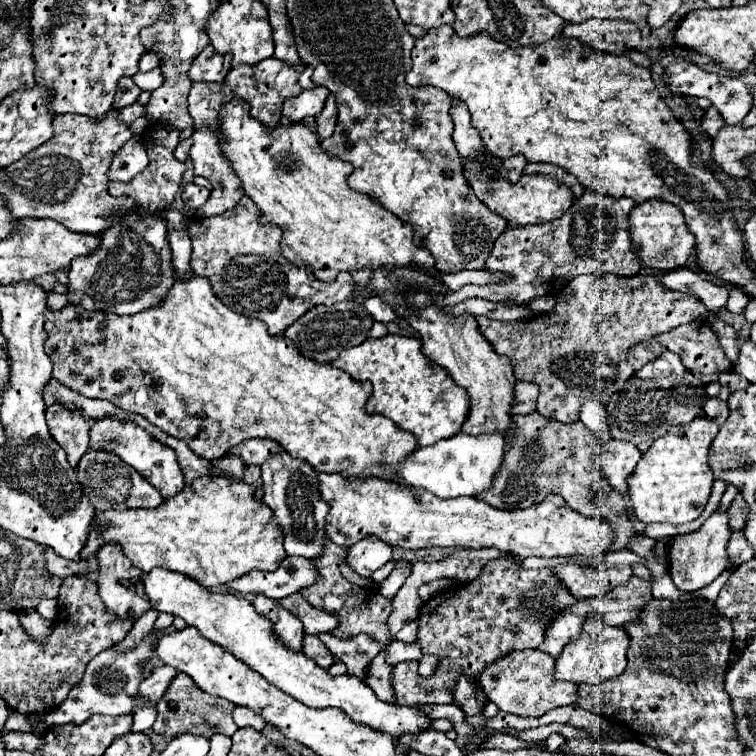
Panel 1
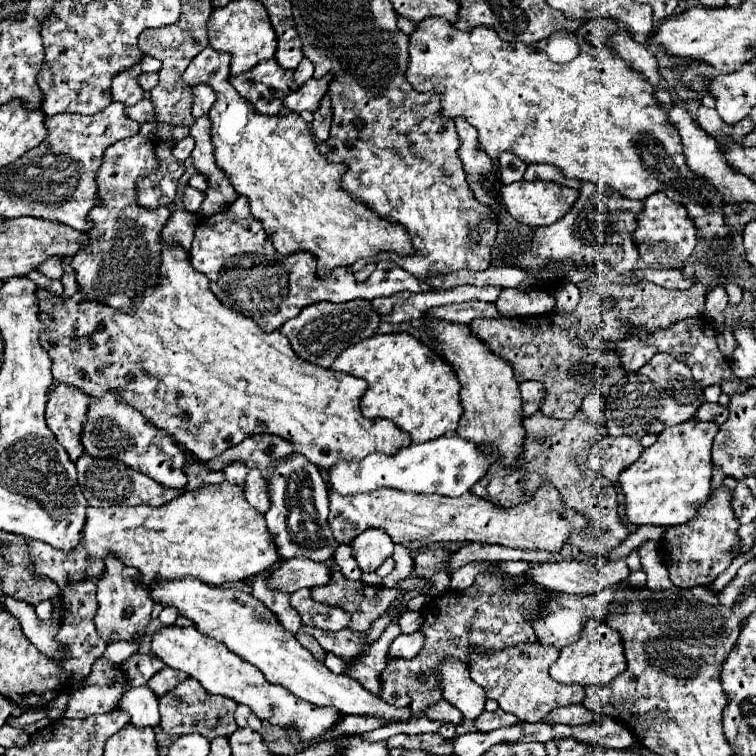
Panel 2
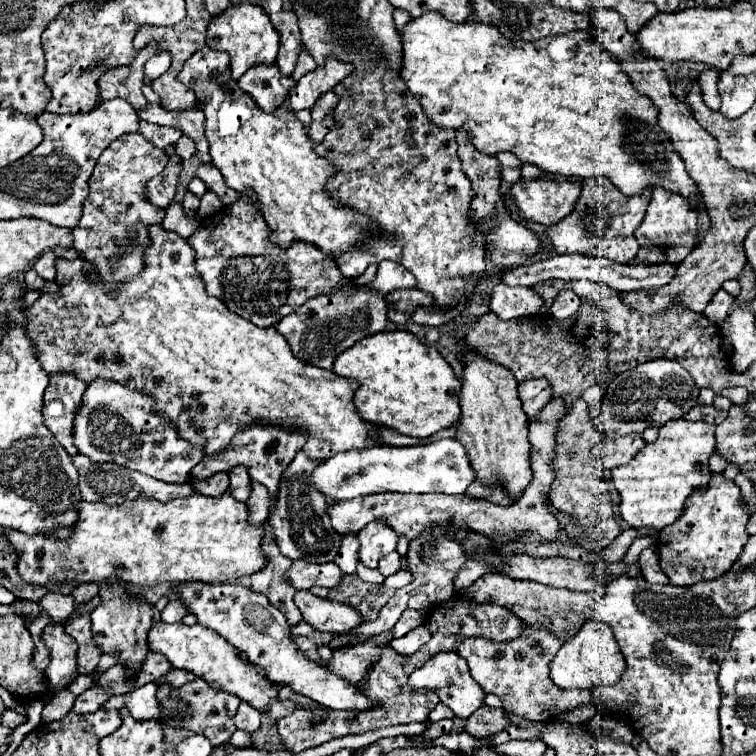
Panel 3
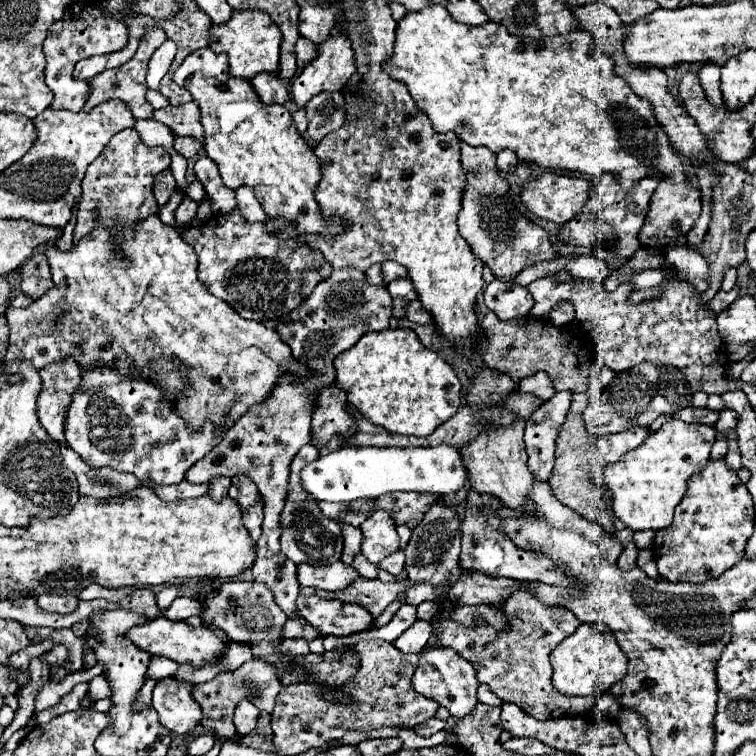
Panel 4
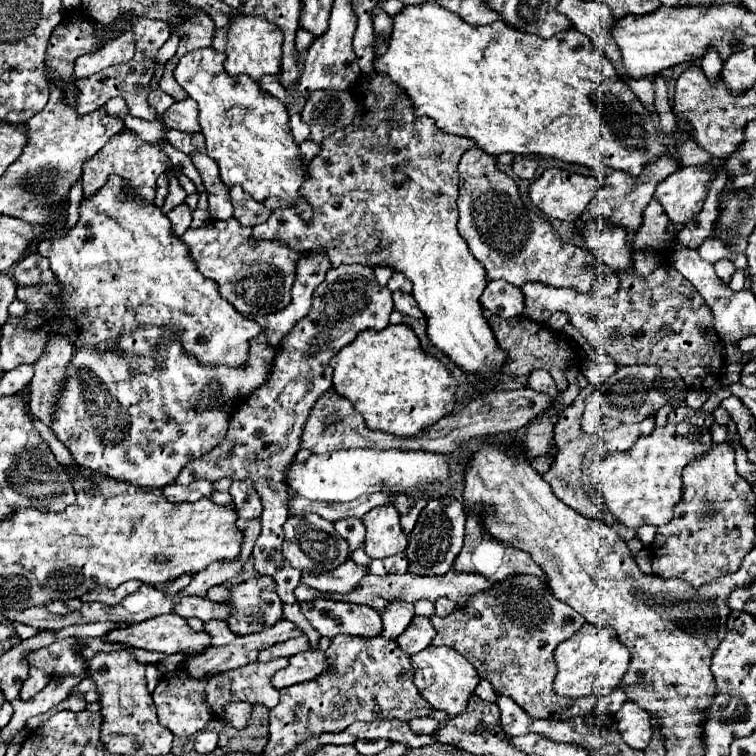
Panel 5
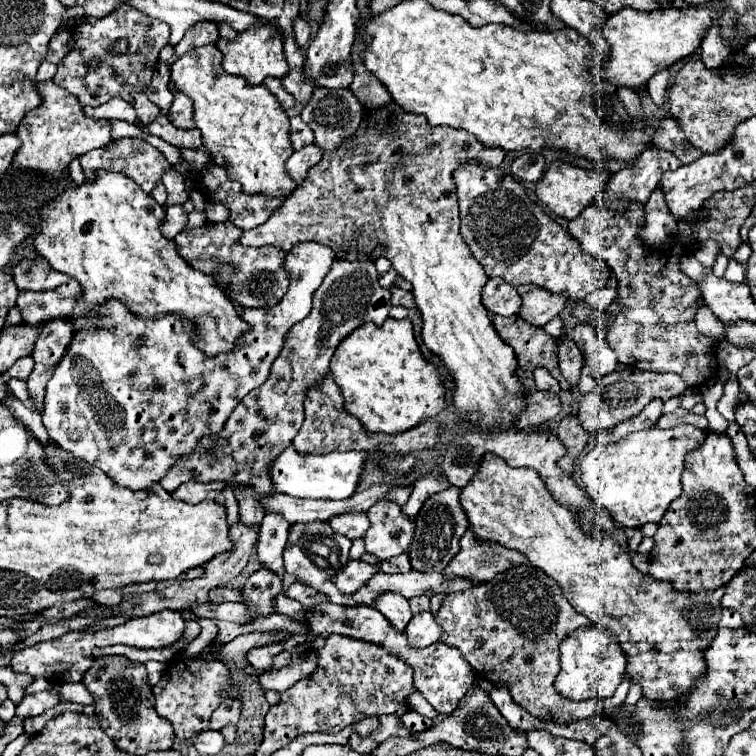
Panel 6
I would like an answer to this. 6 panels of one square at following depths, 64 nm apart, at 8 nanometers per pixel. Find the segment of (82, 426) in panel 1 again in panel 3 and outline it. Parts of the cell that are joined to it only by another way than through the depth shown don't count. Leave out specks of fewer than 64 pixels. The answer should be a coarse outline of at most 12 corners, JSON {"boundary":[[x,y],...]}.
{"boundary":[[74,372],[48,374],[44,424],[70,456],[72,416],[84,382]]}

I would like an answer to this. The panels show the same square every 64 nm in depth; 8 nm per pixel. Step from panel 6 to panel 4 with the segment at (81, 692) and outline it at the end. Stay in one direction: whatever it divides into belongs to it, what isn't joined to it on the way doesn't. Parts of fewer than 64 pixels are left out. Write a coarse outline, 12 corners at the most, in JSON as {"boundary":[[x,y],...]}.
{"boundary":[[96,676],[88,682],[92,700],[108,698],[108,680]]}

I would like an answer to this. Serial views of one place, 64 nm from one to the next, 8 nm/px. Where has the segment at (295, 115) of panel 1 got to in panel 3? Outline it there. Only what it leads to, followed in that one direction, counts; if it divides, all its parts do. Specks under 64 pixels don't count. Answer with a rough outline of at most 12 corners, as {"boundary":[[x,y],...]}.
{"boundary":[[328,56],[290,90],[294,112],[312,108],[334,90],[354,66]]}

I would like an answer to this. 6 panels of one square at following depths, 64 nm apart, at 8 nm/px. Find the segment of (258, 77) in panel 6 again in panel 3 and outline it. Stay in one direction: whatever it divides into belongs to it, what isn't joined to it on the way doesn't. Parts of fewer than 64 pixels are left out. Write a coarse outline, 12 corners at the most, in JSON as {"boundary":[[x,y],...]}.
{"boundary":[[252,4],[208,24],[208,46],[230,54],[234,80],[276,64],[280,34]]}

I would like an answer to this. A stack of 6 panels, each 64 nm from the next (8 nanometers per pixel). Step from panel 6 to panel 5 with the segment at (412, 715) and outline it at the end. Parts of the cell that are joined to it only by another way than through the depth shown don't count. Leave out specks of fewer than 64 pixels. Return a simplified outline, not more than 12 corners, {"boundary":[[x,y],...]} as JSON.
{"boundary":[[424,718],[408,720],[416,734],[432,734],[440,726],[438,720]]}

